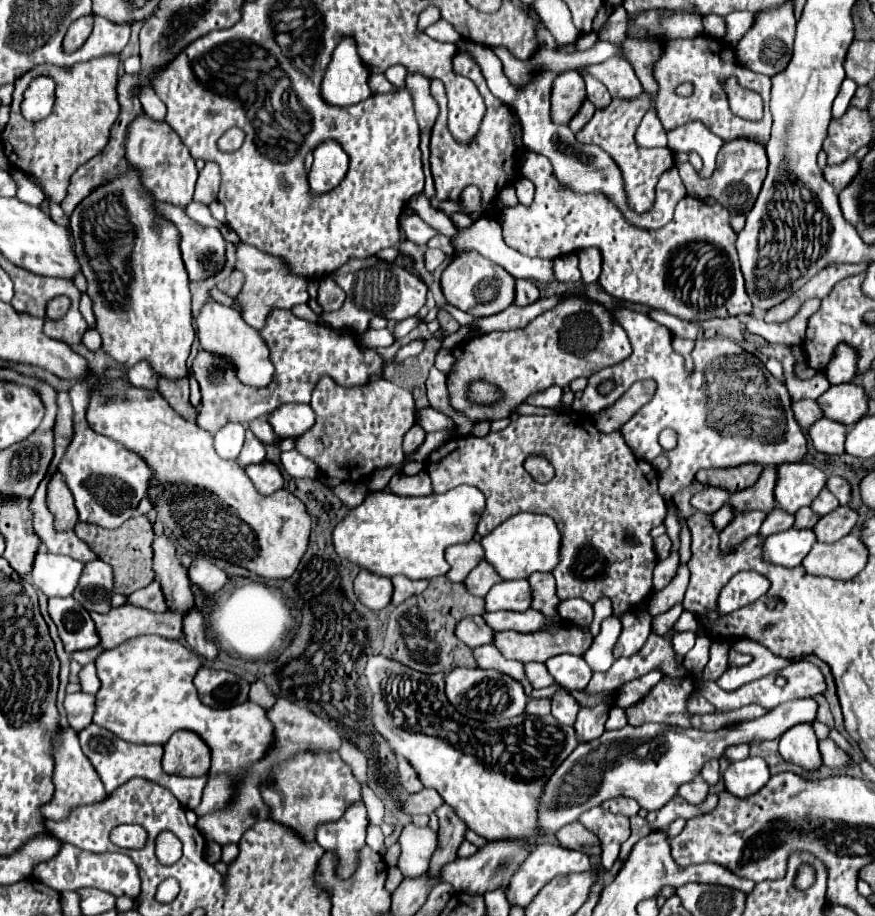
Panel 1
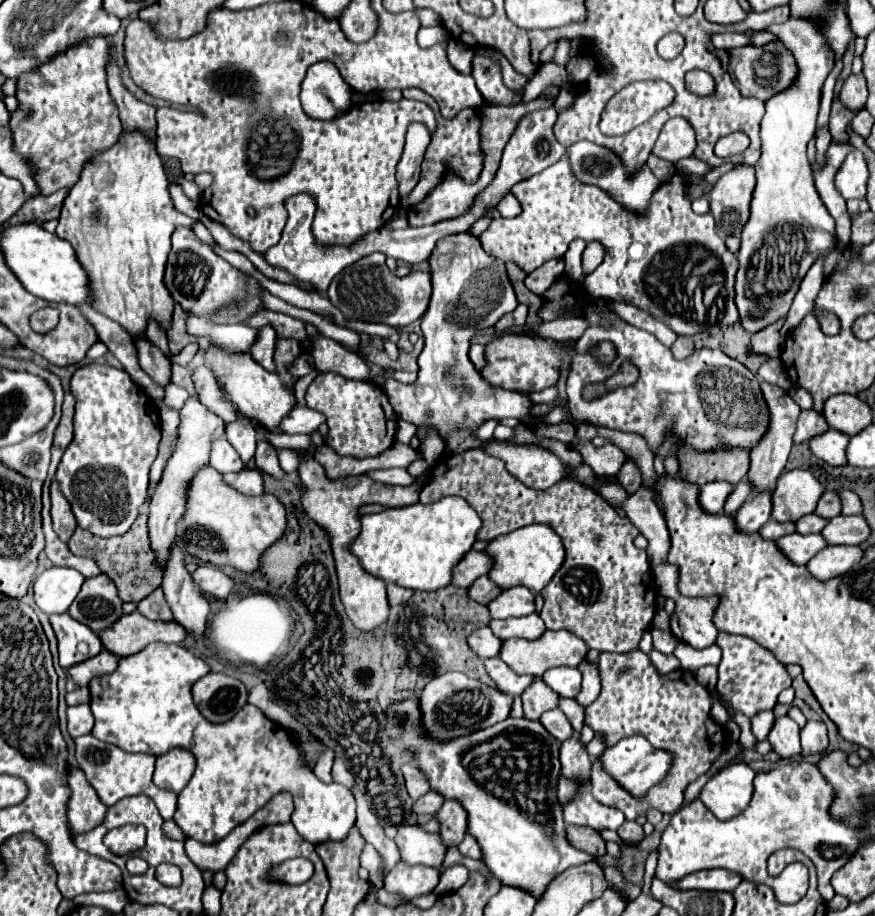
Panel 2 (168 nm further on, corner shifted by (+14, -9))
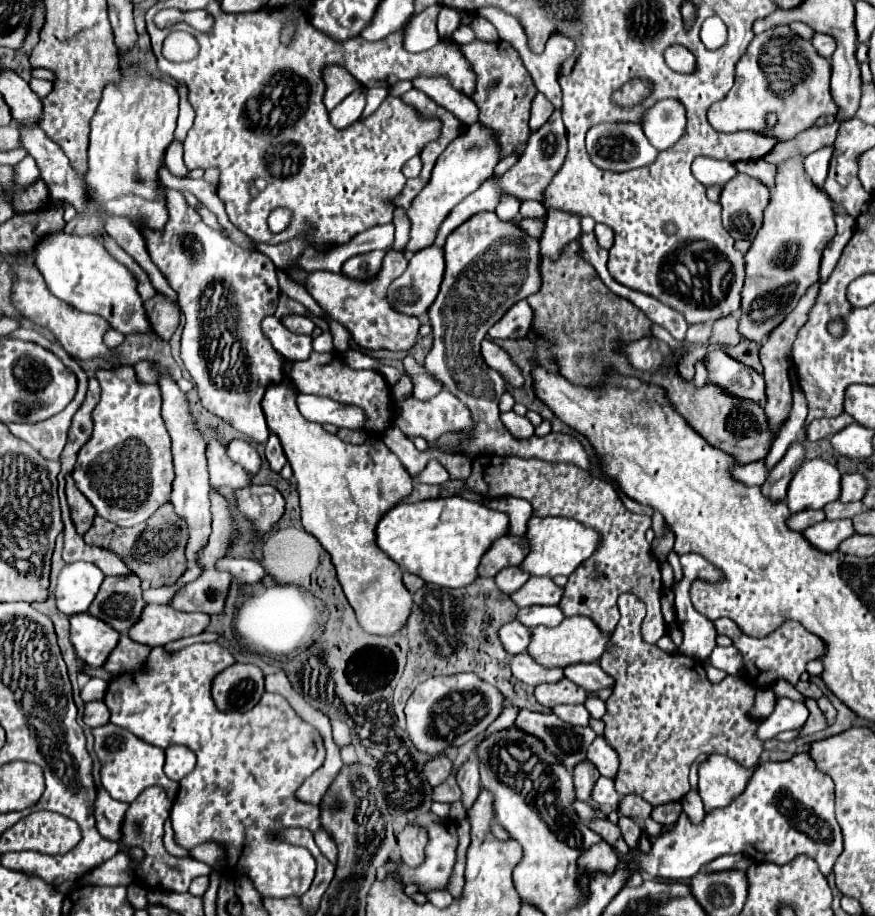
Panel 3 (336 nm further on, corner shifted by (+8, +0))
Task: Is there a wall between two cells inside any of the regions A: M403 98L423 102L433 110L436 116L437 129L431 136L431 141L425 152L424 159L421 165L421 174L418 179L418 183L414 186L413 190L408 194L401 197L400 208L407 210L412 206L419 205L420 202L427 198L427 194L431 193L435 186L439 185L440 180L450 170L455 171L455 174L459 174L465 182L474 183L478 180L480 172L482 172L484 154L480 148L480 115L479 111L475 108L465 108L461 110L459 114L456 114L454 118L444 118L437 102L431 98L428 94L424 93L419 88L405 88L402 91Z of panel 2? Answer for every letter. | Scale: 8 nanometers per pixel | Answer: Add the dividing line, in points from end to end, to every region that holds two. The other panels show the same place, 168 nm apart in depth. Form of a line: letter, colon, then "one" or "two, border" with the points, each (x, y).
A: one

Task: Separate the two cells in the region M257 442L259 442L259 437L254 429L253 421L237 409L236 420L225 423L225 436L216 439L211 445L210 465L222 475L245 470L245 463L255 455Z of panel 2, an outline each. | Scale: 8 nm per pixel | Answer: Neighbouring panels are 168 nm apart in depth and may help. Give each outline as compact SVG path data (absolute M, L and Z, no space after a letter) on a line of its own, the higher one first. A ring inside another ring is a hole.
M238 409L236 410L236 420L225 423L225 438L245 463L255 455L259 437L254 429L254 423Z
M225 436L216 439L211 445L210 465L223 474L245 470L245 462Z

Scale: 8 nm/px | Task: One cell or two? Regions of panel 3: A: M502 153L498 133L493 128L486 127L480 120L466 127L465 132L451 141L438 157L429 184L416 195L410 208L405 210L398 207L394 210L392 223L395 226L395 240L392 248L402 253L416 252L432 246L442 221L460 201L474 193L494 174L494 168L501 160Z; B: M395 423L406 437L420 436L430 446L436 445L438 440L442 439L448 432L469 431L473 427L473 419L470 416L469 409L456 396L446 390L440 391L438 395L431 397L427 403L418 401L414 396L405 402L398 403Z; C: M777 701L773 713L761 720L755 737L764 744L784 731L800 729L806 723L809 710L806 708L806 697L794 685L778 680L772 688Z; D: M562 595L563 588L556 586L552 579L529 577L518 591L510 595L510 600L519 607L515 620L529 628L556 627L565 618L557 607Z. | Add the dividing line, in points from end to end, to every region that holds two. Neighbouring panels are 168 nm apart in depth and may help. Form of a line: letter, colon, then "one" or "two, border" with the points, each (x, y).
A: two, border (407, 210), (406, 215), (410, 227), (409, 239), (404, 245), (404, 250)
B: one
C: two, border (777, 698), (787, 697), (804, 703)
D: two, border (556, 606), (534, 604), (519, 608)

